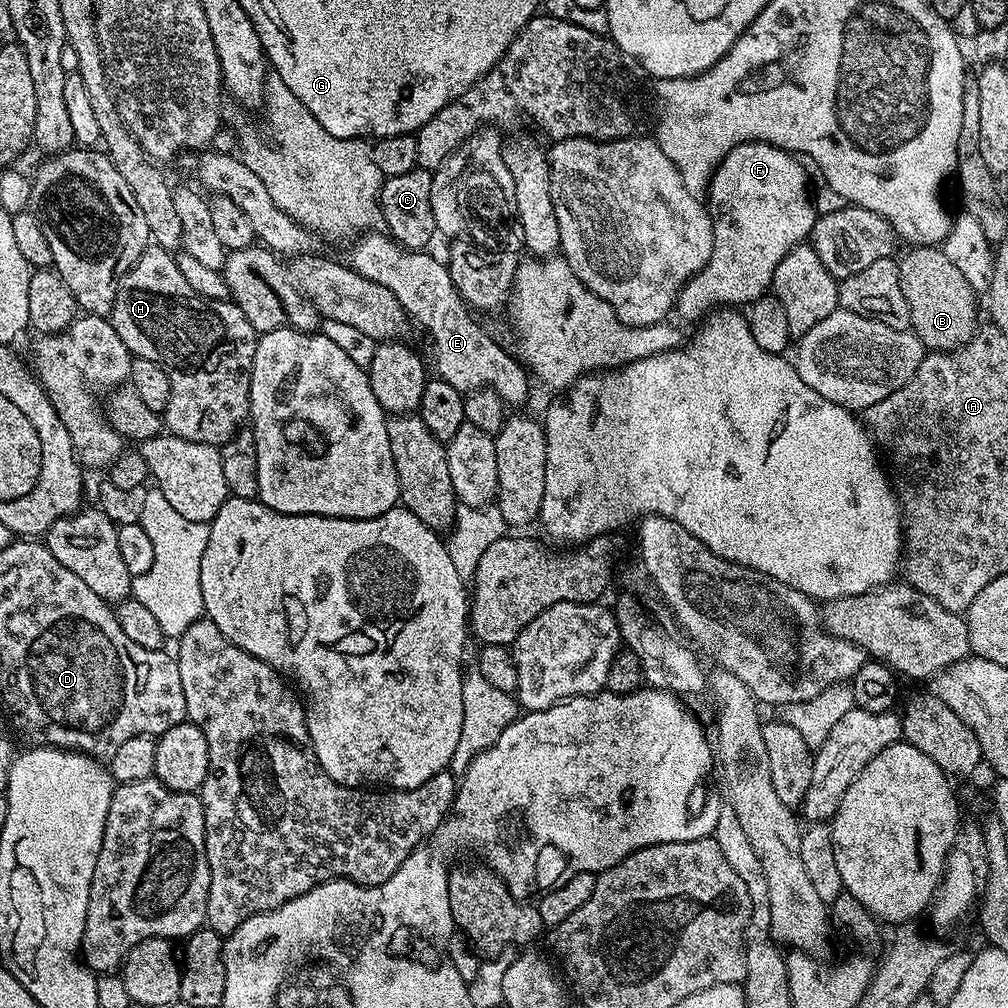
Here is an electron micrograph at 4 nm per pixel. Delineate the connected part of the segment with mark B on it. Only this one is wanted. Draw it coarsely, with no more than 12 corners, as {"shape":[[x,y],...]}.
{"shape":[[943,247],[898,266],[912,331],[952,351],[979,325],[977,293]]}

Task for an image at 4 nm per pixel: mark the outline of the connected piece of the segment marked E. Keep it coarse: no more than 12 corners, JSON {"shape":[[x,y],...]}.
{"shape":[[380,230],[358,274],[386,286],[432,339],[439,379],[527,402],[528,369],[484,333],[443,259]]}

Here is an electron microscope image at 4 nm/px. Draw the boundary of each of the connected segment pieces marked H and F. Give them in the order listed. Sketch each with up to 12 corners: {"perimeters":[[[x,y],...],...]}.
{"perimeters":[[[152,242],[110,319],[170,378],[162,424],[223,446],[250,416],[258,333]],[[739,144],[706,207],[710,262],[678,294],[747,306],[818,215],[796,156]]]}

